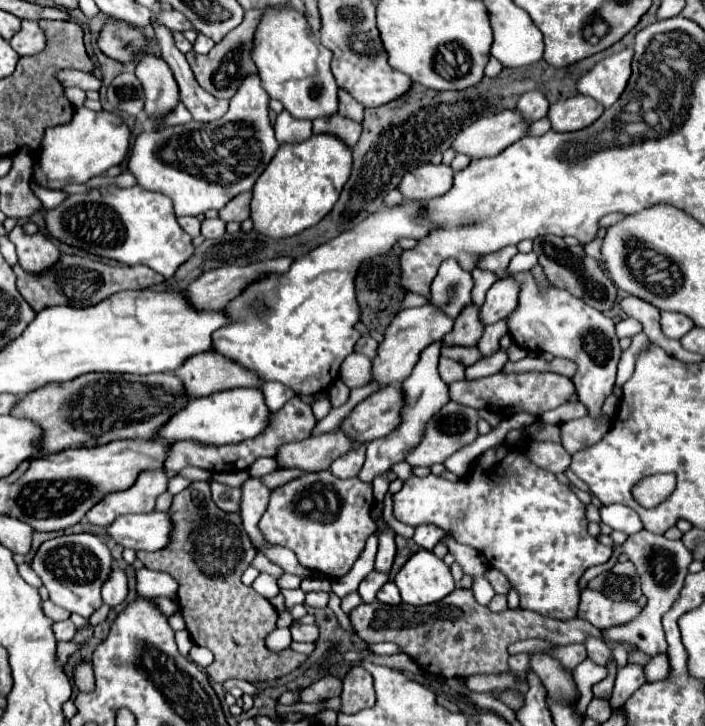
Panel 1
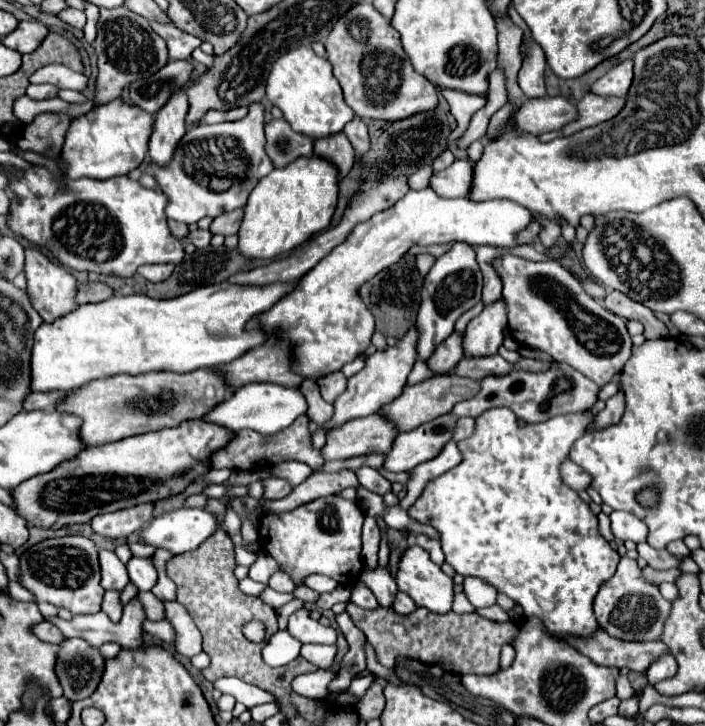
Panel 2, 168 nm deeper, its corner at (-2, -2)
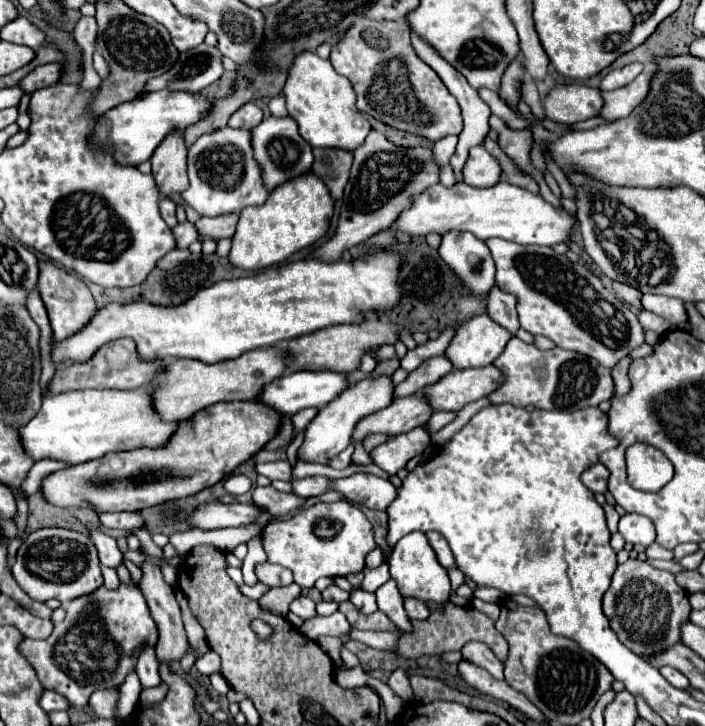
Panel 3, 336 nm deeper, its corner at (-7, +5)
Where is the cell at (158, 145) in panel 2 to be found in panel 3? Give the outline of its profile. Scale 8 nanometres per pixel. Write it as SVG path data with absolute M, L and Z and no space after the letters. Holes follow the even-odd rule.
M169 134L161 146L155 150L153 158L153 178L161 196L181 194L187 186L187 146L183 134Z

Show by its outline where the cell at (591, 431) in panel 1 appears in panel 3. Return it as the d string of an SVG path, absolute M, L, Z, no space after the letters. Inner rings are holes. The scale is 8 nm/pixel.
M623 358L615 368L613 368L613 380L615 380L615 392L629 392L629 378L627 378L627 370L629 370L629 364L633 362L633 358Z

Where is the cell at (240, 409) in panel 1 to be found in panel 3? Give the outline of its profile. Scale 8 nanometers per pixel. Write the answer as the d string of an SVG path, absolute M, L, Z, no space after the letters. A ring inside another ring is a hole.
M293 372L293 374L283 374L271 386L263 390L259 396L261 402L267 406L279 410L285 416L293 416L303 408L323 408L331 400L335 400L343 390L349 388L349 378L343 372Z

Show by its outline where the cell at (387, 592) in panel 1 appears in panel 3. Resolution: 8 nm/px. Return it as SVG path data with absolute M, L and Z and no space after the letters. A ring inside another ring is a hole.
M405 598L405 610L411 620L427 620L431 614L429 608L425 606L425 602L415 600L415 598Z

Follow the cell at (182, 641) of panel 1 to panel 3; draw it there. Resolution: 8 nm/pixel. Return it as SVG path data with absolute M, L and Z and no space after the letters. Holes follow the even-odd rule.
M121 582L115 590L107 590L105 586L101 586L99 590L95 590L95 594L85 594L83 598L71 600L65 606L65 612L65 620L53 628L49 638L39 642L33 642L29 638L21 640L19 654L23 654L23 658L27 658L27 662L35 668L43 688L63 694L63 698L67 698L69 706L73 708L87 708L89 696L95 690L115 688L125 682L127 674L135 670L135 658L139 658L139 650L143 650L143 646L157 644L157 624L151 618L147 602L135 582Z

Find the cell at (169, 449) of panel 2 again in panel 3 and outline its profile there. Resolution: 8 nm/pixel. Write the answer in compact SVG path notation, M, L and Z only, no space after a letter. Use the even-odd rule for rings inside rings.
M249 400L249 402L221 402L213 404L209 408L199 410L195 416L189 420L183 420L175 436L167 442L163 448L147 450L129 450L129 452L111 452L105 454L103 458L89 460L83 464L75 464L71 468L59 470L55 474L49 474L43 480L43 496L49 504L61 506L61 508L91 508L95 512L123 512L123 510L143 510L167 500L177 500L185 498L191 494L197 494L203 488L209 488L217 484L219 480L227 478L239 464L251 460L263 446L269 442L271 434L275 434L275 426L279 426L279 414L277 410L269 408L267 404L259 400Z

